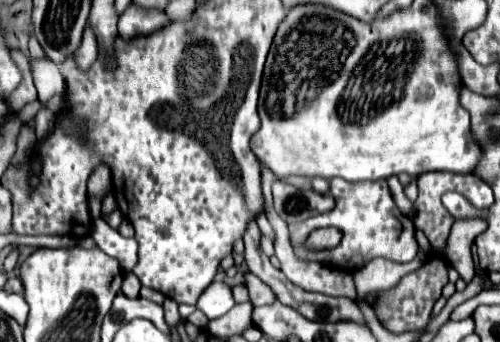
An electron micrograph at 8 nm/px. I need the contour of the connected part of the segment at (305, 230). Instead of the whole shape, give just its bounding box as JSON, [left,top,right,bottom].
[289,180,417,270]

